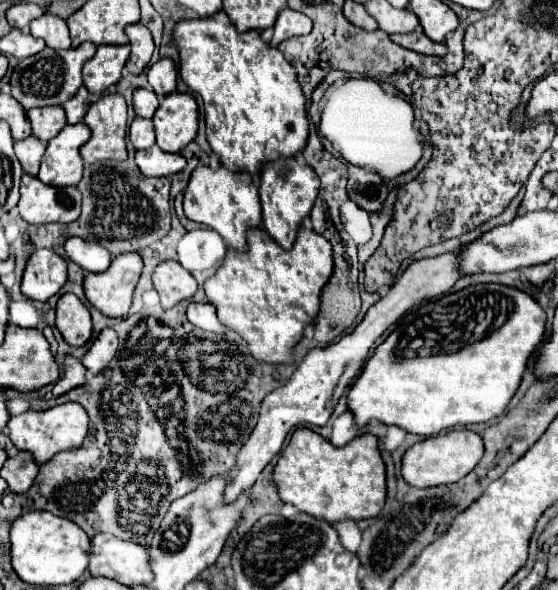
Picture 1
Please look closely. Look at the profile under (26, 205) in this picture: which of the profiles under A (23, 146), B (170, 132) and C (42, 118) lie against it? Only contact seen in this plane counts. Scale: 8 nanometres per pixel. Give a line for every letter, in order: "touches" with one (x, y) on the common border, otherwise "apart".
A: touches (30, 174)
B: apart
C: apart

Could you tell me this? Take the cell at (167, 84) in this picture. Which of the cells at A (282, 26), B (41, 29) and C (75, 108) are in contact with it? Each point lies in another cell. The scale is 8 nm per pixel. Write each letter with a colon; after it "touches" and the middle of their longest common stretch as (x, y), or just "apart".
A: apart
B: apart
C: apart

